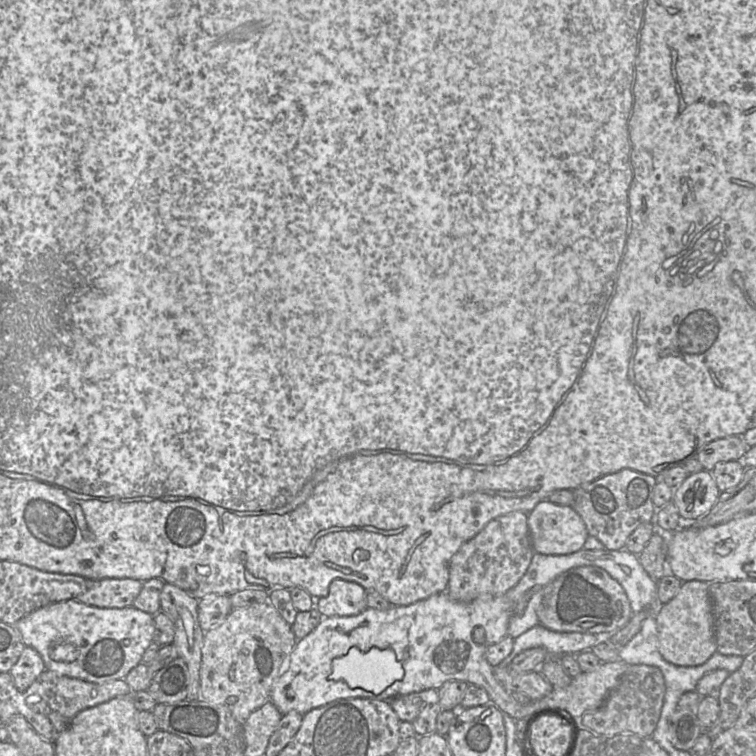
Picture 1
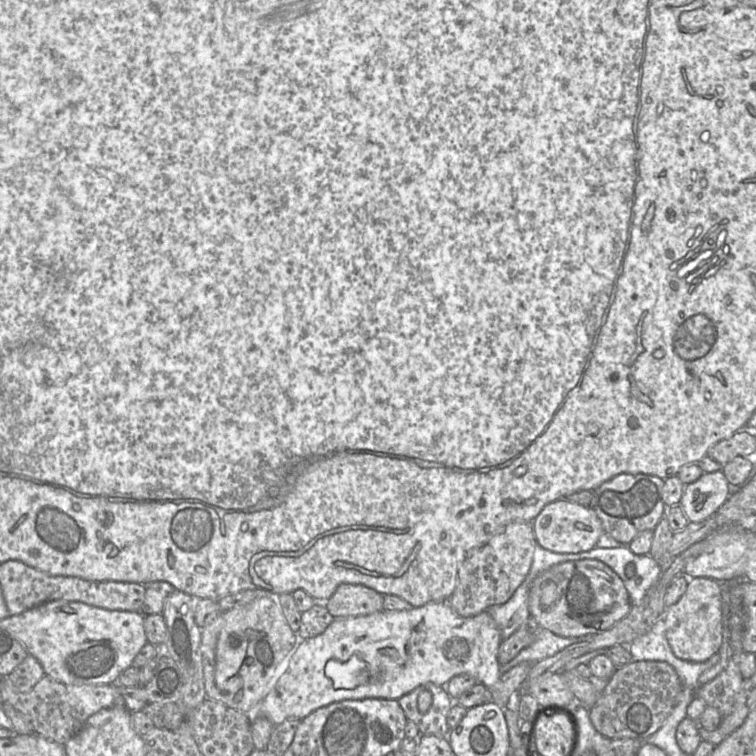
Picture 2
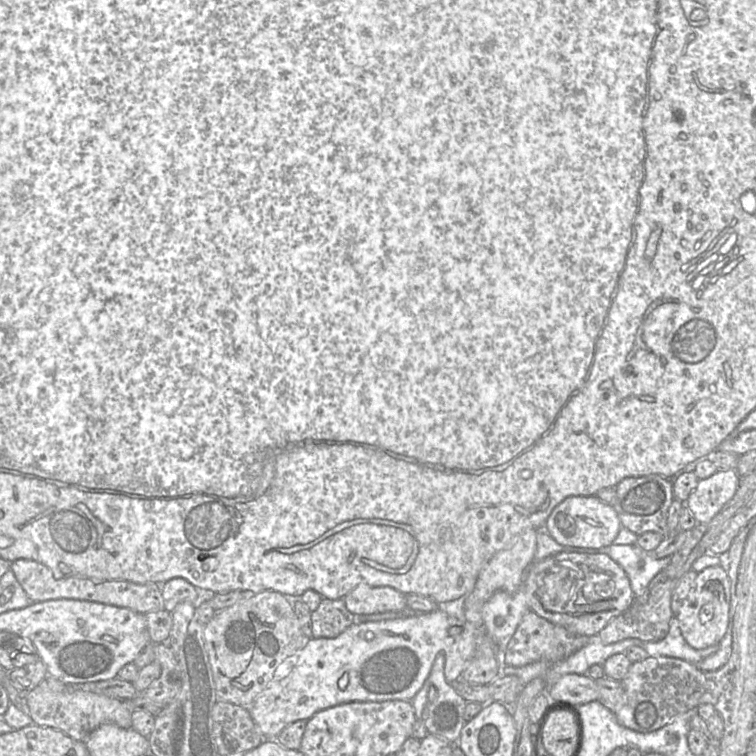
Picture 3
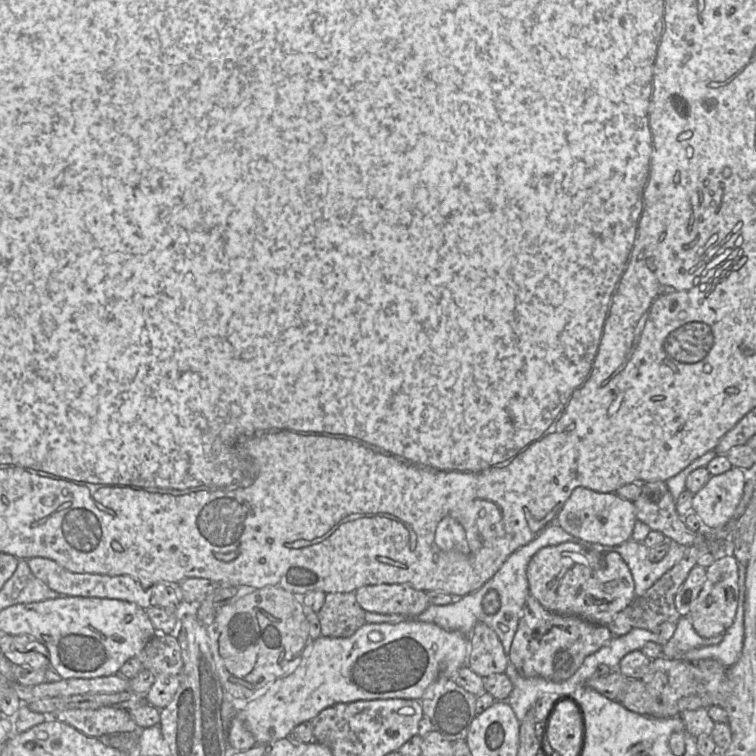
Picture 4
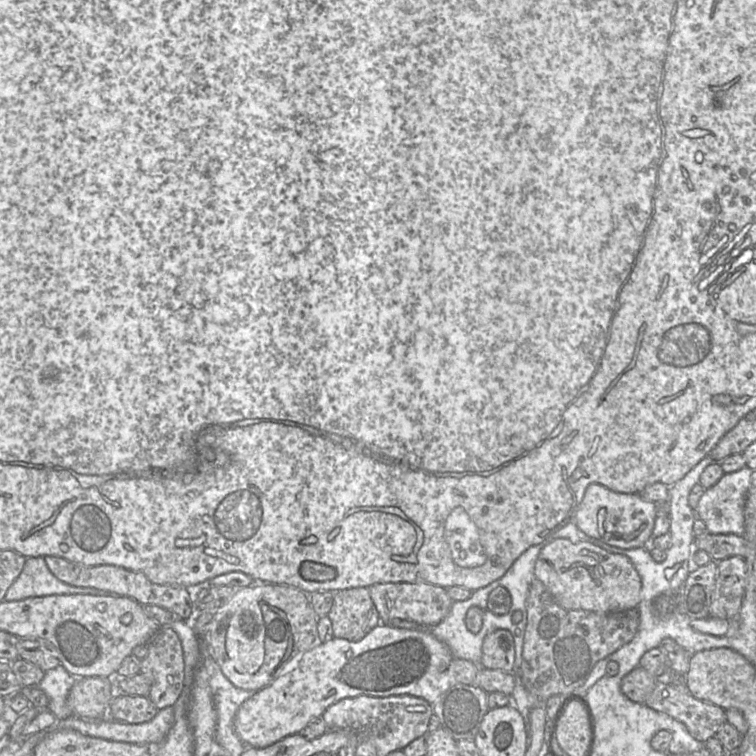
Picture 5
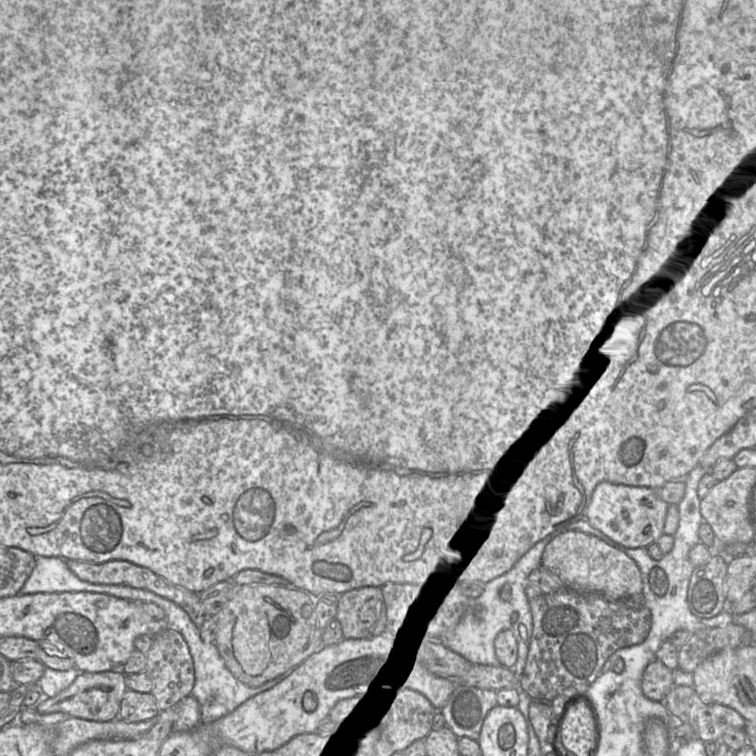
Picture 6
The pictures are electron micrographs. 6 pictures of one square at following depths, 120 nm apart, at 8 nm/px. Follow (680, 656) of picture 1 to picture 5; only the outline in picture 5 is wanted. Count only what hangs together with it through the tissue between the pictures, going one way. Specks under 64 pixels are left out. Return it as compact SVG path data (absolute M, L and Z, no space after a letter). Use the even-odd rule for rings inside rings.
M731 556L717 563L715 589L711 597L710 616L736 619L745 592L746 562L742 556Z

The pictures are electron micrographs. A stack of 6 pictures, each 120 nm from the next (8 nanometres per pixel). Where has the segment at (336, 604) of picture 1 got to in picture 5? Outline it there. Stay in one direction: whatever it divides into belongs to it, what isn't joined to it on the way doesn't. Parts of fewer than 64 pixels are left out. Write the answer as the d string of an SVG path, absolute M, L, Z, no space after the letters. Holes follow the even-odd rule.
M388 582L366 587L378 611L381 623L394 619L432 626L440 623L449 613L452 599L443 587L424 582Z

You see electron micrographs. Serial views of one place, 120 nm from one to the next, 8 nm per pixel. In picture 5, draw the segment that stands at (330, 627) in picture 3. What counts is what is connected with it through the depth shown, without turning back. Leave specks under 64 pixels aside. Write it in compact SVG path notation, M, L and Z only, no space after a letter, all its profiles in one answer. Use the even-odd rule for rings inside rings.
M366 587L336 592L327 616L332 623L333 636L348 641L361 640L381 623Z

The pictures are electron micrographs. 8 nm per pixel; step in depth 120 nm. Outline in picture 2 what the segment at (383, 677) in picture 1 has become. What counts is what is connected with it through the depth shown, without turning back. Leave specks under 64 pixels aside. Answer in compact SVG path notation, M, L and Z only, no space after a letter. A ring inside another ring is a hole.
M356 654L345 662L329 660L325 674L335 689L353 689L368 680L366 663Z

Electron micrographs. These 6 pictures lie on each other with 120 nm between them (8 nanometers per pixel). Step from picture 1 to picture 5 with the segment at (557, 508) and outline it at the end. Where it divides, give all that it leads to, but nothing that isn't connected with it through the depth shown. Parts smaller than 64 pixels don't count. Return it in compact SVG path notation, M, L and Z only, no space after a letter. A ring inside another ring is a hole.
M591 483L587 486L573 522L587 536L622 549L648 546L651 543L659 504L642 499L638 493L619 493Z

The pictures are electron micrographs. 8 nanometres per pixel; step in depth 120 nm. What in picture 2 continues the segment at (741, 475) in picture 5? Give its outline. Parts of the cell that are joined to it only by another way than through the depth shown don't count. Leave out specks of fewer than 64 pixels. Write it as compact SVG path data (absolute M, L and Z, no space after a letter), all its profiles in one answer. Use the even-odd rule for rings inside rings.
M722 471L704 472L698 480L685 486L679 505L690 522L701 522L724 504L731 488Z

